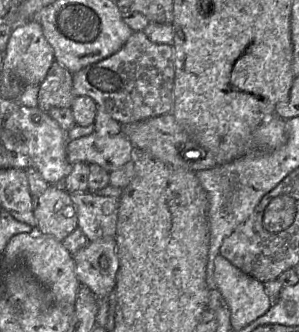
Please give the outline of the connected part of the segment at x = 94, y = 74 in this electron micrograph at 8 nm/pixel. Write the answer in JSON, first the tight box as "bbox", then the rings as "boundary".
{"bbox":[73,31,175,125],"boundary":[[[143,31],[134,32],[126,43],[111,56],[90,64],[78,72],[73,73],[73,92],[76,96],[89,96],[91,97],[97,107],[103,108],[108,114],[117,120],[120,124],[125,125],[141,120],[145,120],[151,117],[161,116],[172,113],[174,107],[174,81],[175,81],[175,67],[174,67],[174,49],[172,45],[168,44],[156,44],[152,42]]]}

